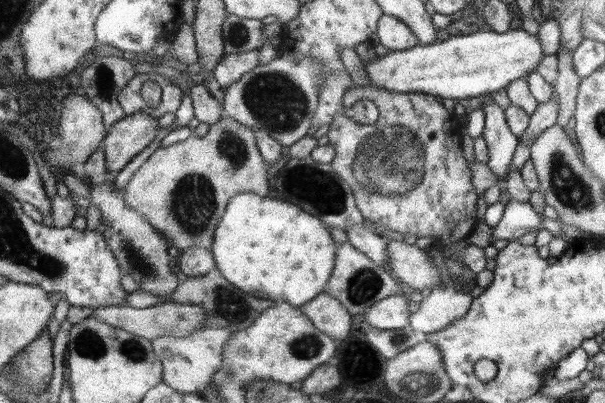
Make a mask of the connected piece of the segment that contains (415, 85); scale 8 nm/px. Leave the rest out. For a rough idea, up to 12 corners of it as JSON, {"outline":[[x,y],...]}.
{"outline":[[478,30],[362,61],[370,86],[454,100],[536,71],[538,35]]}

